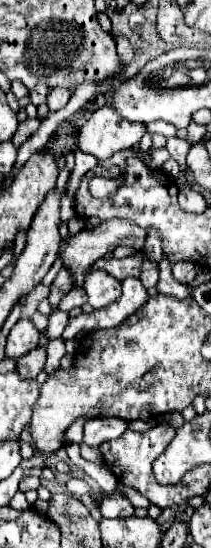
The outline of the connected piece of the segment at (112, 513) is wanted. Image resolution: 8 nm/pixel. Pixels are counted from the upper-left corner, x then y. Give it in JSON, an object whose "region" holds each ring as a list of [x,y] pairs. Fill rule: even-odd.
{"region":[[[105,496],[101,500],[101,514],[103,518],[117,518],[117,516],[131,516],[133,504],[125,496]]]}

